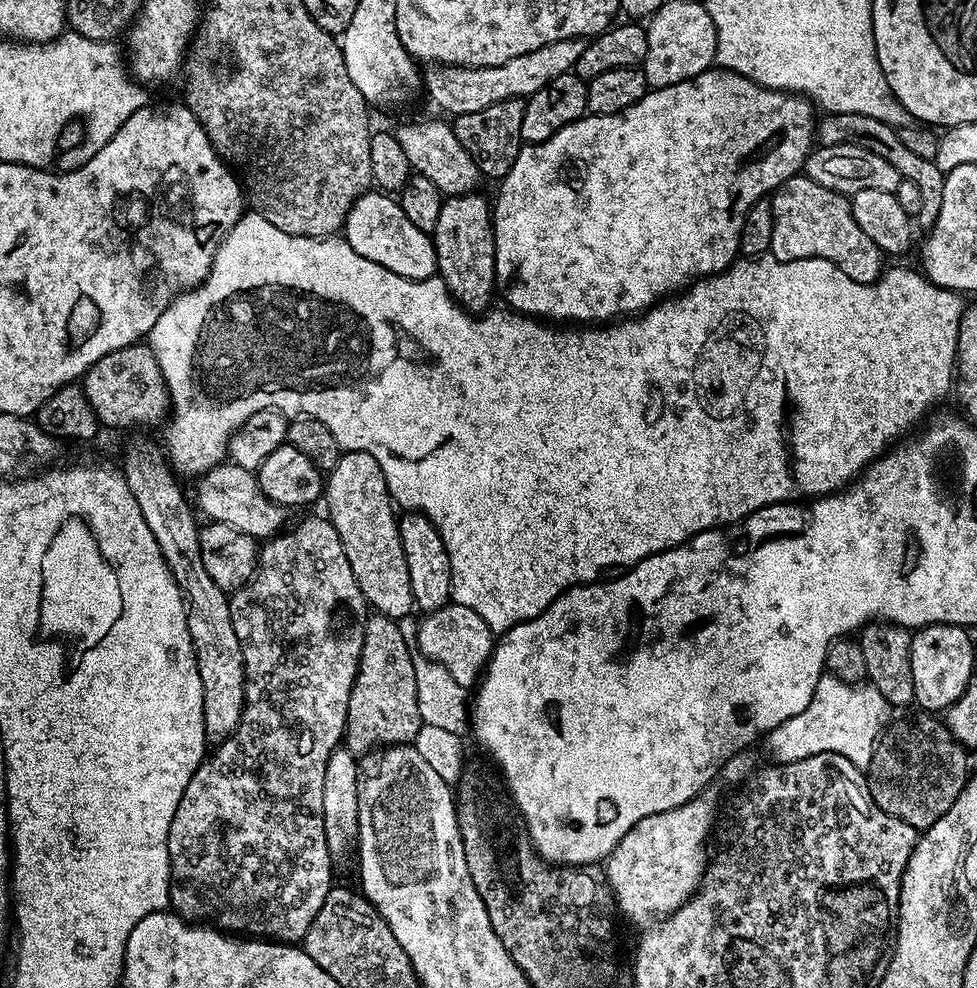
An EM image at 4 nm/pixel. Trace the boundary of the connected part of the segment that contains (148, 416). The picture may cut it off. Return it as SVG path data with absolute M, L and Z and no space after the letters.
M144 342L119 348L98 358L98 362L94 362L94 366L84 373L82 387L97 421L112 428L130 428L134 424L159 425L170 410L168 388L160 367L152 349Z

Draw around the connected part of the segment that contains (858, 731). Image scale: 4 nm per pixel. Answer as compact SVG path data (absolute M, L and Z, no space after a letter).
M825 674L810 698L810 706L768 733L768 752L778 764L798 762L810 758L810 754L837 752L842 754L842 758L850 758L855 768L866 770L872 761L876 742L889 723L888 712L890 705L876 688L847 684Z

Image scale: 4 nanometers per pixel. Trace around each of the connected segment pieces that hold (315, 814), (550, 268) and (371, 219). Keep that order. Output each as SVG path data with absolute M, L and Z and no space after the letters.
M323 515L312 516L309 520L302 521L297 528L290 528L271 537L265 543L268 545L265 548L263 545L259 549L256 575L236 592L231 593L228 601L230 622L234 622L234 634L238 634L238 646L242 650L242 662L244 663L242 718L236 729L225 740L215 745L216 753L213 756L211 753L201 760L194 778L190 778L190 786L186 786L182 794L182 802L178 802L178 810L174 810L174 822L170 822L170 834L168 835L168 853L172 871L171 907L177 913L187 914L189 917L201 916L204 919L201 921L211 922L223 929L225 933L243 934L248 938L263 938L273 942L303 941L315 916L322 909L328 892L334 887L334 881L332 881L334 857L326 842L324 811L322 810L322 782L326 782L326 762L330 760L333 750L341 747L344 738L344 723L348 717L350 690L358 674L364 627L370 615L370 605L364 599L362 590L358 586L358 578L354 578L354 570L350 570L346 550L342 550L342 538L338 538L338 530L334 530L330 521Z
M713 66L674 86L649 90L637 104L618 114L585 114L573 124L555 132L546 142L524 144L514 166L510 166L503 180L499 181L500 197L496 204L494 200L490 212L496 247L496 292L499 299L501 296L511 311L525 316L543 318L548 322L581 320L581 325L596 326L613 318L628 318L639 314L653 304L679 293L685 286L724 271L737 259L740 251L740 231L748 207L775 193L780 185L797 175L803 169L804 159L813 151L818 116L812 111L814 105L806 96L794 92L776 92L773 88L756 84L742 74Z
M369 190L356 199L344 219L342 236L362 258L370 258L370 262L378 262L378 266L386 266L386 270L402 278L425 280L437 275L431 235L412 225L410 218L402 214L399 203L383 191Z

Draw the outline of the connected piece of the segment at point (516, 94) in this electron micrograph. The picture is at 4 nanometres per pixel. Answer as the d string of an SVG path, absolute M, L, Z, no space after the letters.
M580 38L550 42L546 46L538 46L538 50L530 50L530 54L518 54L518 58L510 58L510 62L502 62L498 66L486 66L485 68L460 68L456 64L434 64L423 69L422 84L426 92L432 95L433 102L442 111L449 112L449 117L474 114L474 110L486 110L486 106L494 106L494 102L524 100L533 96L538 90L542 90L542 86L546 86L546 82L554 82L554 78L558 78L558 74L573 71L584 45L585 41Z

